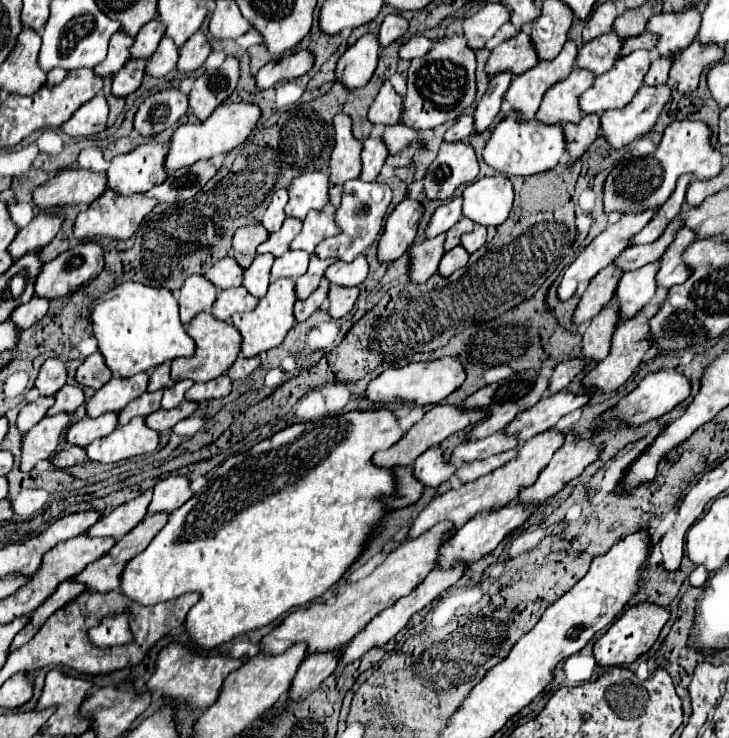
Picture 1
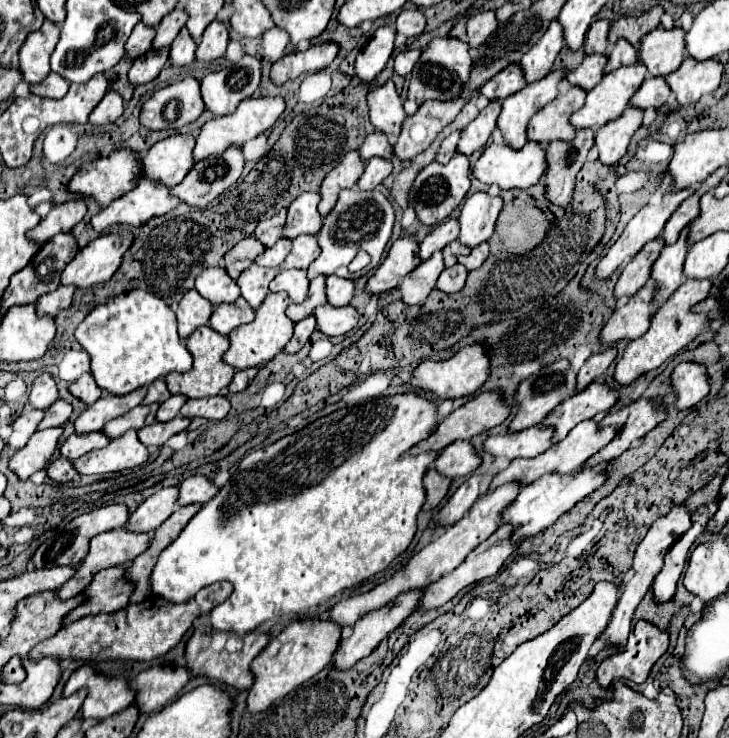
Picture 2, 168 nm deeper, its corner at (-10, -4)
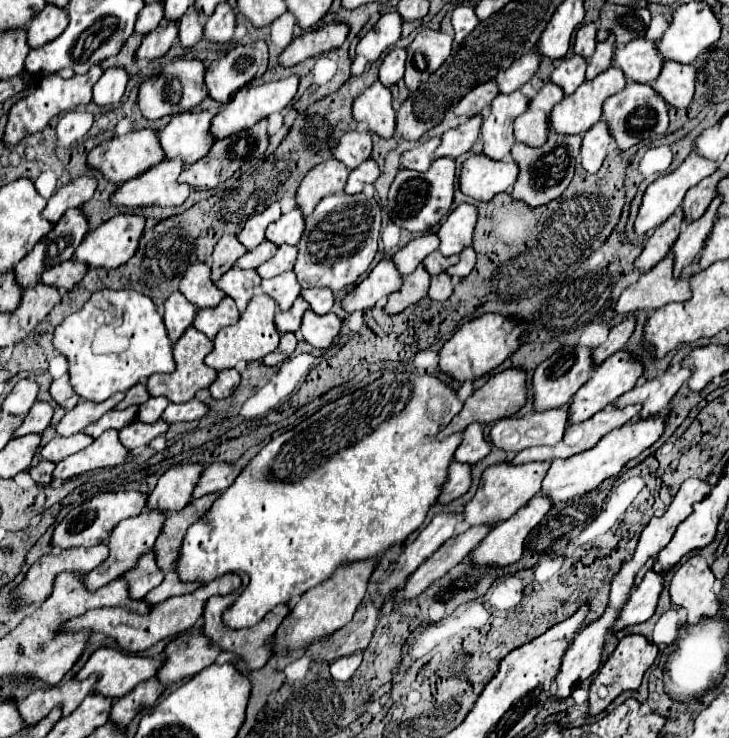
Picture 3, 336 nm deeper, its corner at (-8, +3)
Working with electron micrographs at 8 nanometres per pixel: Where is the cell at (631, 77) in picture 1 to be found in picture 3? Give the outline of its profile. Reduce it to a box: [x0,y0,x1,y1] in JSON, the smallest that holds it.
[550,66,626,134]

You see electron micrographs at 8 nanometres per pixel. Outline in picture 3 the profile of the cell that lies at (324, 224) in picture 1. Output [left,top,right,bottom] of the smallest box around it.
[256,244,296,278]

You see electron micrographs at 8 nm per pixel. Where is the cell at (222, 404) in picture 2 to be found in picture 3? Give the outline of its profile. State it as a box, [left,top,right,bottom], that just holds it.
[160,398,208,424]

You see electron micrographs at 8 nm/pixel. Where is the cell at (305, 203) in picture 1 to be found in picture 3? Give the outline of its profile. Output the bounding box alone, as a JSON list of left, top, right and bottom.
[266,208,306,246]

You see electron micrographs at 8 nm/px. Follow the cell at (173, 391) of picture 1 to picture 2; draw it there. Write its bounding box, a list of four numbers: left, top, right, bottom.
[156,395,188,421]

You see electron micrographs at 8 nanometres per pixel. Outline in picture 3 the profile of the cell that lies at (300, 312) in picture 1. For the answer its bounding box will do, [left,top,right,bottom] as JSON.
[262,334,296,366]

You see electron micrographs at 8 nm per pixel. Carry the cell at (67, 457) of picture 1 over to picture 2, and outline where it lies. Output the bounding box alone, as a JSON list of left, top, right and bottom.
[48,457,78,483]

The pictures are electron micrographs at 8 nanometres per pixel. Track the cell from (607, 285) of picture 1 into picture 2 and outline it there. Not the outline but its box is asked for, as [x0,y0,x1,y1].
[614,239,662,299]

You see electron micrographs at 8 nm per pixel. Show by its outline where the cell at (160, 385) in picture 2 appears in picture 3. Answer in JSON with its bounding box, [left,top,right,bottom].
[116,382,150,410]

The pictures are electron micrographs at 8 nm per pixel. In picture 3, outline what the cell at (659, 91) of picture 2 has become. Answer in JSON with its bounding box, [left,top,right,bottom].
[602,84,668,150]

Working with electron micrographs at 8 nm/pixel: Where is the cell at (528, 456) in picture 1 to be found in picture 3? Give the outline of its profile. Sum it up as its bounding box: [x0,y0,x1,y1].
[512,404,642,464]

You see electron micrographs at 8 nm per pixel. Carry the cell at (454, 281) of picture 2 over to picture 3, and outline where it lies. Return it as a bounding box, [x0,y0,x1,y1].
[428,272,452,302]

